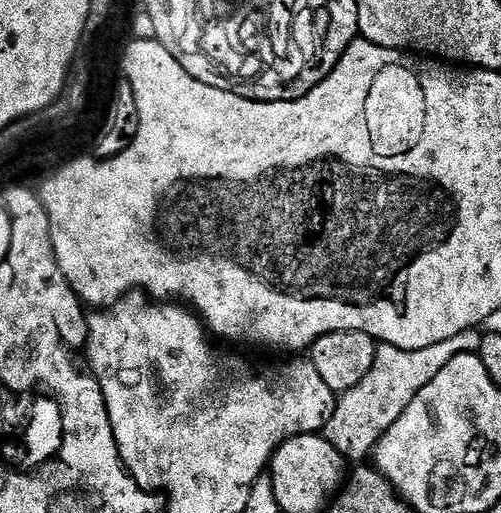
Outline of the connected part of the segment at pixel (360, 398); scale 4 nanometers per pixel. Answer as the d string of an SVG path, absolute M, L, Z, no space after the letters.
M478 331L462 332L422 350L401 351L381 348L375 353L364 377L355 387L340 395L340 400L323 427L328 442L341 454L359 460L374 451L375 445L393 424L395 418L404 412L405 406L417 393L440 373L441 369L457 356L472 353L480 344Z

